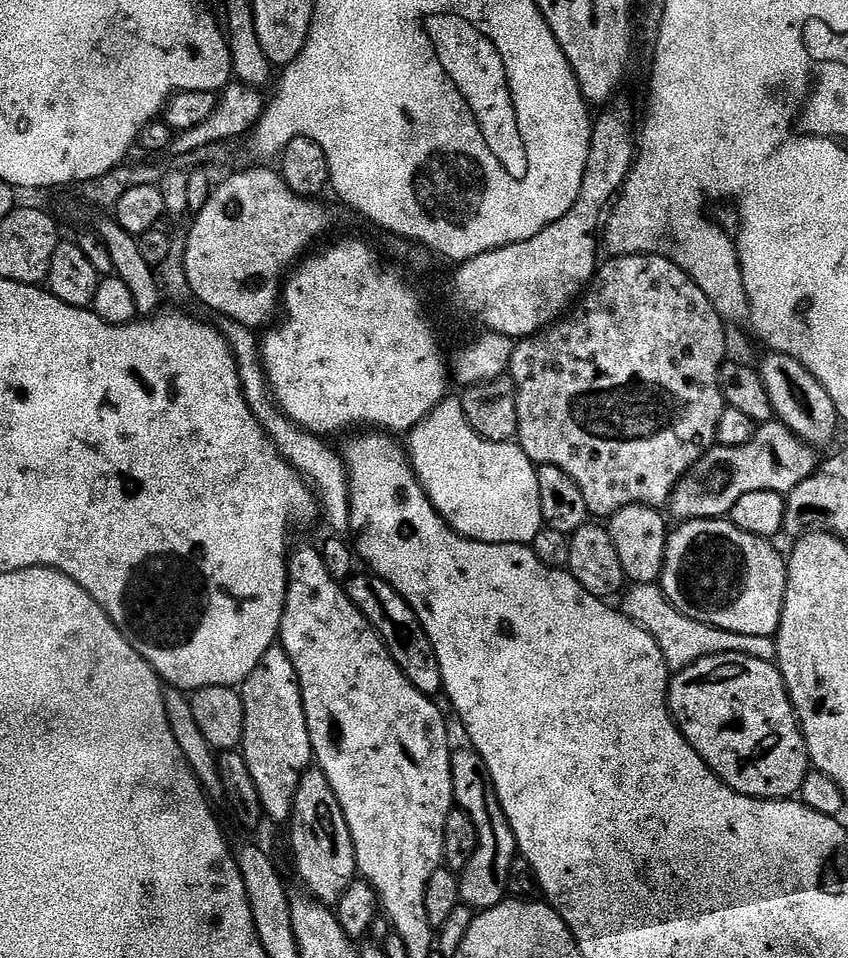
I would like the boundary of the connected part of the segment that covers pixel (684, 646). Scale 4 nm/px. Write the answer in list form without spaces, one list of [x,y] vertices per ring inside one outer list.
[[[656,582],[636,584],[635,587],[633,587],[633,592],[625,598],[622,608],[631,620],[635,620],[636,623],[642,625],[643,628],[648,629],[648,631],[659,640],[660,646],[664,650],[664,655],[670,658],[670,664],[673,669],[679,670],[685,668],[694,662],[698,662],[702,658],[713,656],[719,652],[753,651],[754,646],[752,646],[752,642],[754,642],[754,636],[750,631],[743,630],[743,632],[736,632],[740,630],[733,630],[728,626],[719,628],[718,625],[711,624],[708,620],[699,620],[696,616],[687,616],[687,614],[659,588],[658,584],[659,583]]]

